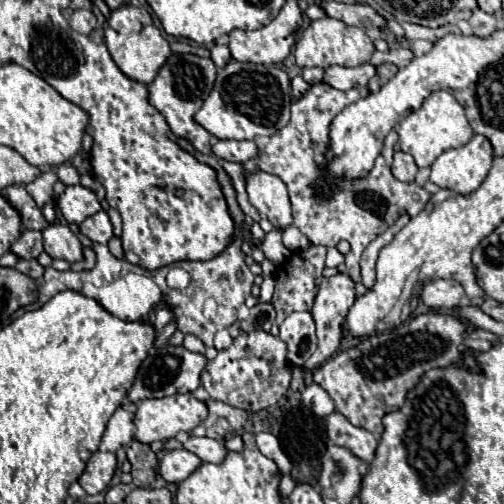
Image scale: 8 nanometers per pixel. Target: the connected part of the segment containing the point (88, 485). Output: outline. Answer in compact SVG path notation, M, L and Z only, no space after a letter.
M94 452L86 464L84 474L78 478L80 486L88 494L104 492L116 470L116 454L112 452Z

